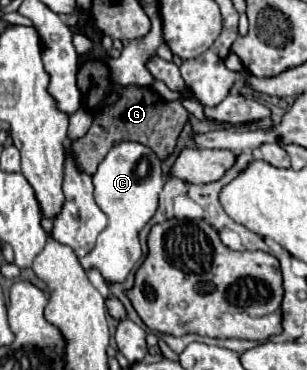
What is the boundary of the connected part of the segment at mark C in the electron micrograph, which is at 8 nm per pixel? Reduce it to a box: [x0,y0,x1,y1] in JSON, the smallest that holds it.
[81,143,165,285]

